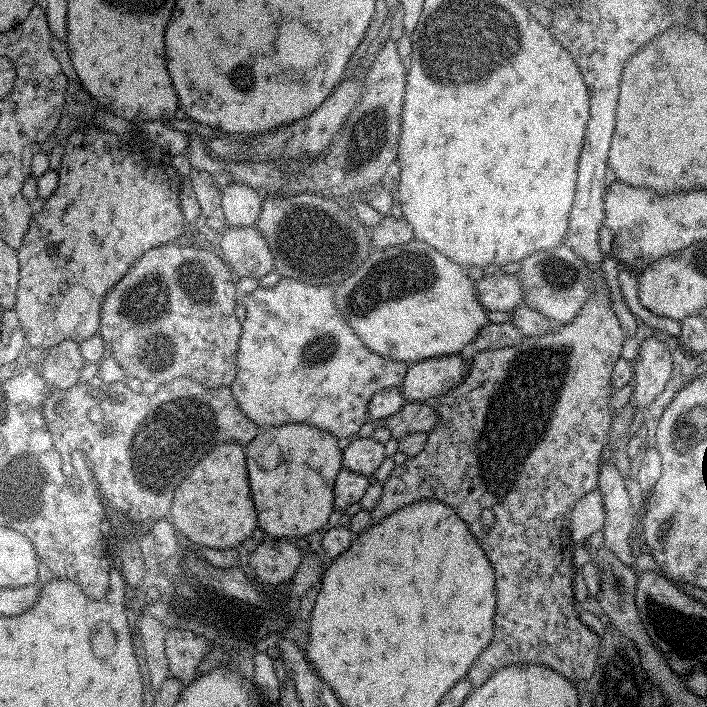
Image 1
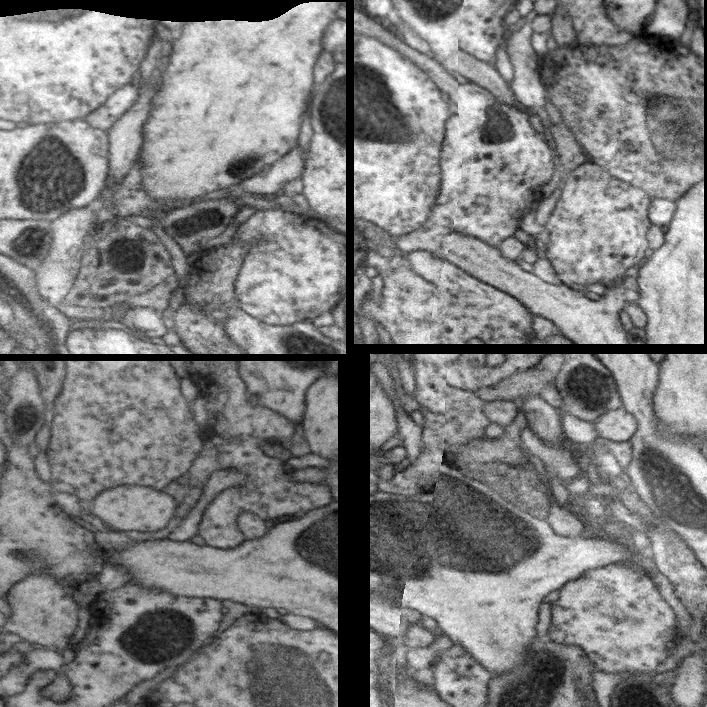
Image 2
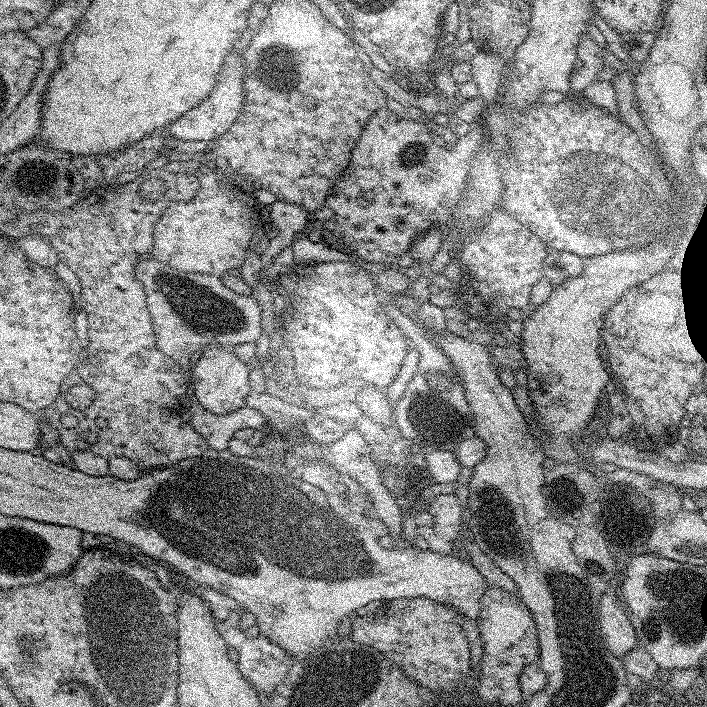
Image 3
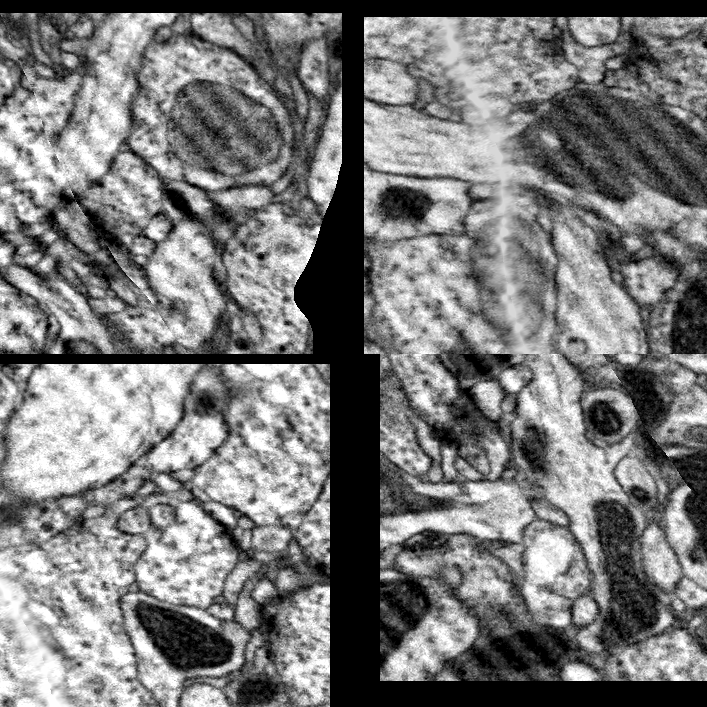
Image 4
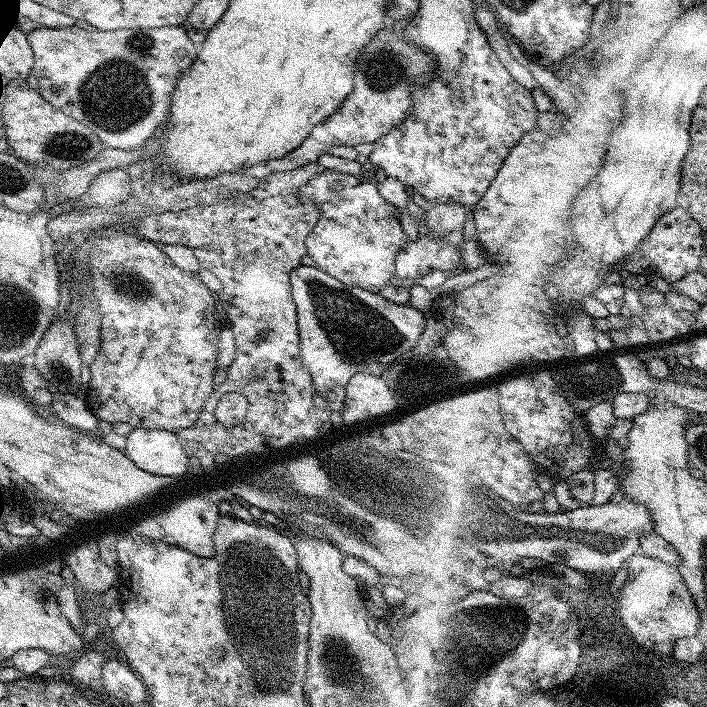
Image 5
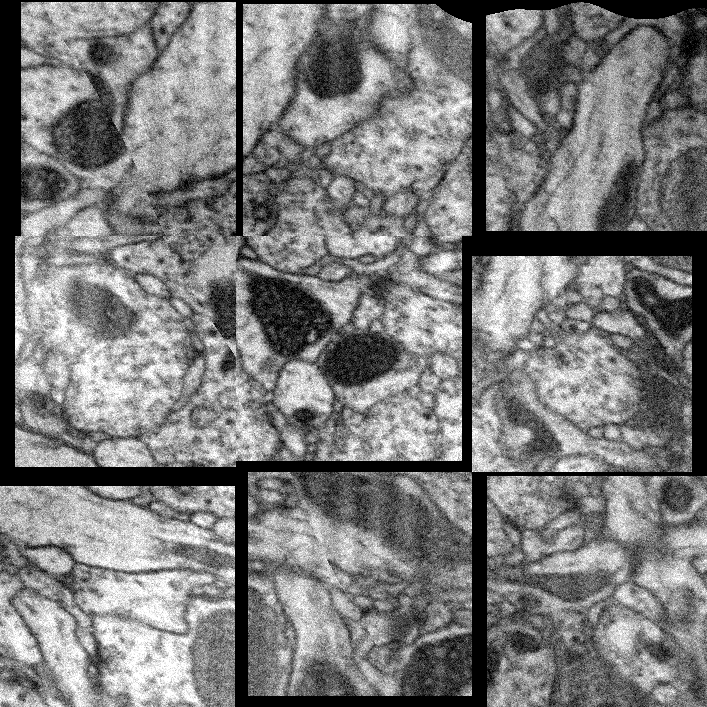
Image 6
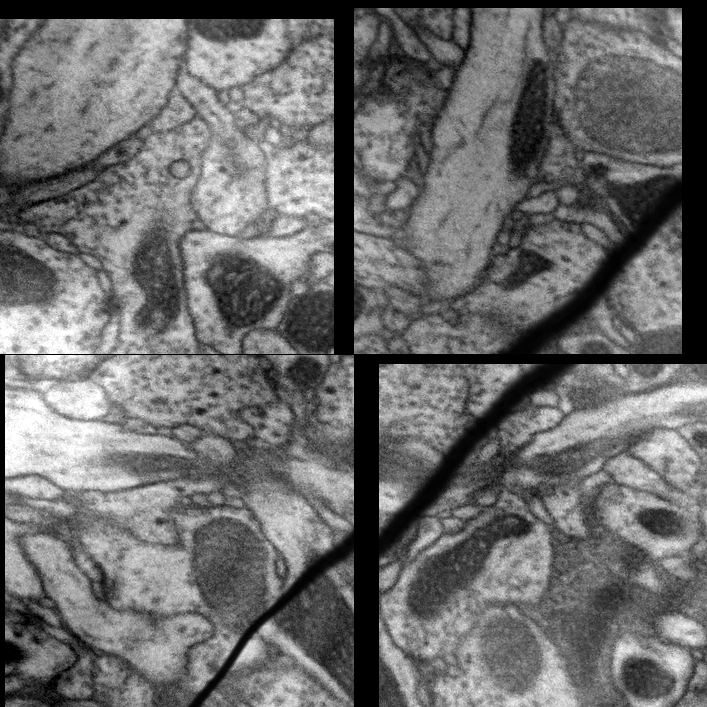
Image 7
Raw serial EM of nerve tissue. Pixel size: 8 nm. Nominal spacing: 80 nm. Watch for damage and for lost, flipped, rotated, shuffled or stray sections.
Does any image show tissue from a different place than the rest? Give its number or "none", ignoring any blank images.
1

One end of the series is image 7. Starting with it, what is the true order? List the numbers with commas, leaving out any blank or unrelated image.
7, 6, 5, 4, 3, 2

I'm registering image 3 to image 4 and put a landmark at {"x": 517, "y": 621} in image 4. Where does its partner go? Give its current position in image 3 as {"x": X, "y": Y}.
{"x": 467, "y": 690}

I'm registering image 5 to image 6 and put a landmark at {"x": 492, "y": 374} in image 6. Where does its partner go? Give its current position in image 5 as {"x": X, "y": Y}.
{"x": 566, "y": 343}

